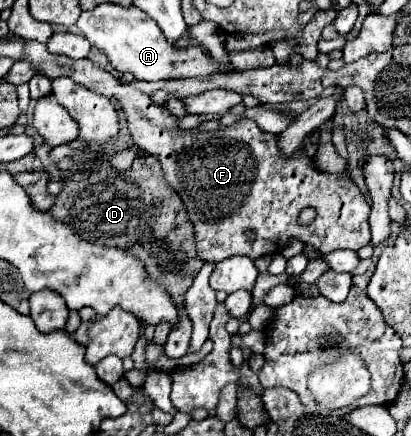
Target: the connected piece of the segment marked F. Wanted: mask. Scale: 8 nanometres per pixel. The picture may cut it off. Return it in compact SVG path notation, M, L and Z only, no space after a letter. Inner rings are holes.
M22 40L22 46L22 60L30 62L38 74L50 80L70 76L74 82L120 102L136 146L160 162L166 182L182 198L190 222L194 224L200 260L220 262L234 254L244 254L252 260L274 256L294 238L314 246L322 256L342 248L360 250L370 244L370 204L362 190L348 174L326 174L318 170L304 148L298 148L292 156L280 156L278 136L268 136L248 118L240 118L230 126L220 126L214 132L184 130L178 126L180 118L170 114L164 104L156 104L134 86L120 86L110 72L102 70L92 60L82 58L76 62L68 56L52 54L46 44L36 40ZM306 206L318 212L316 220L310 226L298 226L296 218ZM248 228L256 232L254 242L248 242L244 236Z

